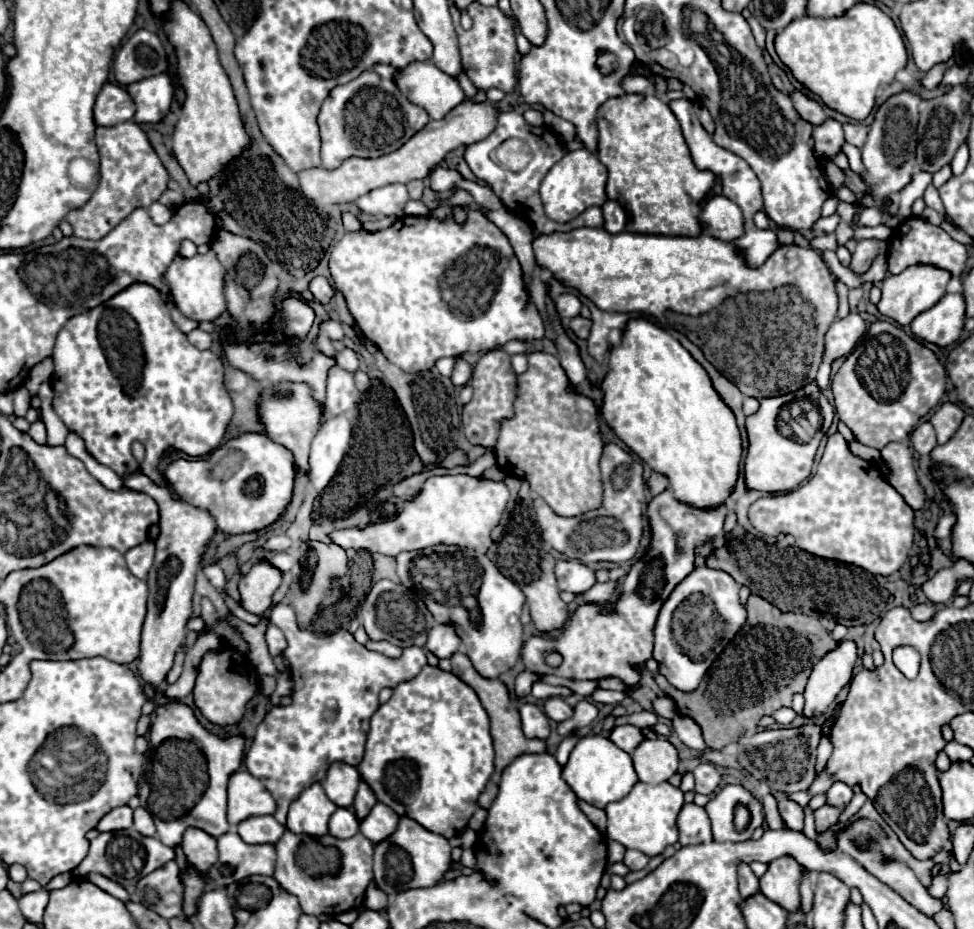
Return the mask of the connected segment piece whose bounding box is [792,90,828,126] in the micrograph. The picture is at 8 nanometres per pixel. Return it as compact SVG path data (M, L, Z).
M798 90L792 96L792 104L794 104L796 112L800 114L800 118L806 120L806 122L810 122L812 126L820 126L822 122L828 120L826 114L824 114L824 110L822 110L822 106L816 100L810 100L808 96L804 96Z

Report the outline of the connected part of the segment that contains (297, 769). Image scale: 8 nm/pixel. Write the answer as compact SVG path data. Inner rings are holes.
M276 604L270 610L270 622L278 626L288 640L284 656L290 662L290 678L294 684L292 704L272 708L258 724L254 742L246 754L246 768L270 790L278 804L274 818L284 824L288 806L304 788L314 784L316 778L322 782L332 762L360 764L370 718L380 706L380 690L396 688L412 680L426 666L426 652L424 648L410 646L404 648L400 658L392 660L366 650L346 630L328 636L300 630L290 604Z

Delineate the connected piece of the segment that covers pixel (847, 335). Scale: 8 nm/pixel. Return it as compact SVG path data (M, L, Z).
M848 314L842 320L836 318L836 322L830 326L830 330L826 332L824 362L816 376L816 384L822 392L826 392L826 388L830 386L832 362L842 356L848 356L852 352L852 348L856 346L856 342L864 336L864 332L866 332L866 324L858 314Z

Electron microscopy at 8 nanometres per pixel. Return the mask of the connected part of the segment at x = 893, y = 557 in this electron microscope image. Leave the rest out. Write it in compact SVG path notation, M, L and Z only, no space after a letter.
M838 432L830 434L826 440L824 454L818 462L818 472L814 472L792 492L770 494L756 500L750 506L750 522L766 536L792 534L798 548L820 558L860 566L874 576L890 576L898 572L906 564L914 546L914 512L902 504L902 496L886 482L876 464L854 456Z

